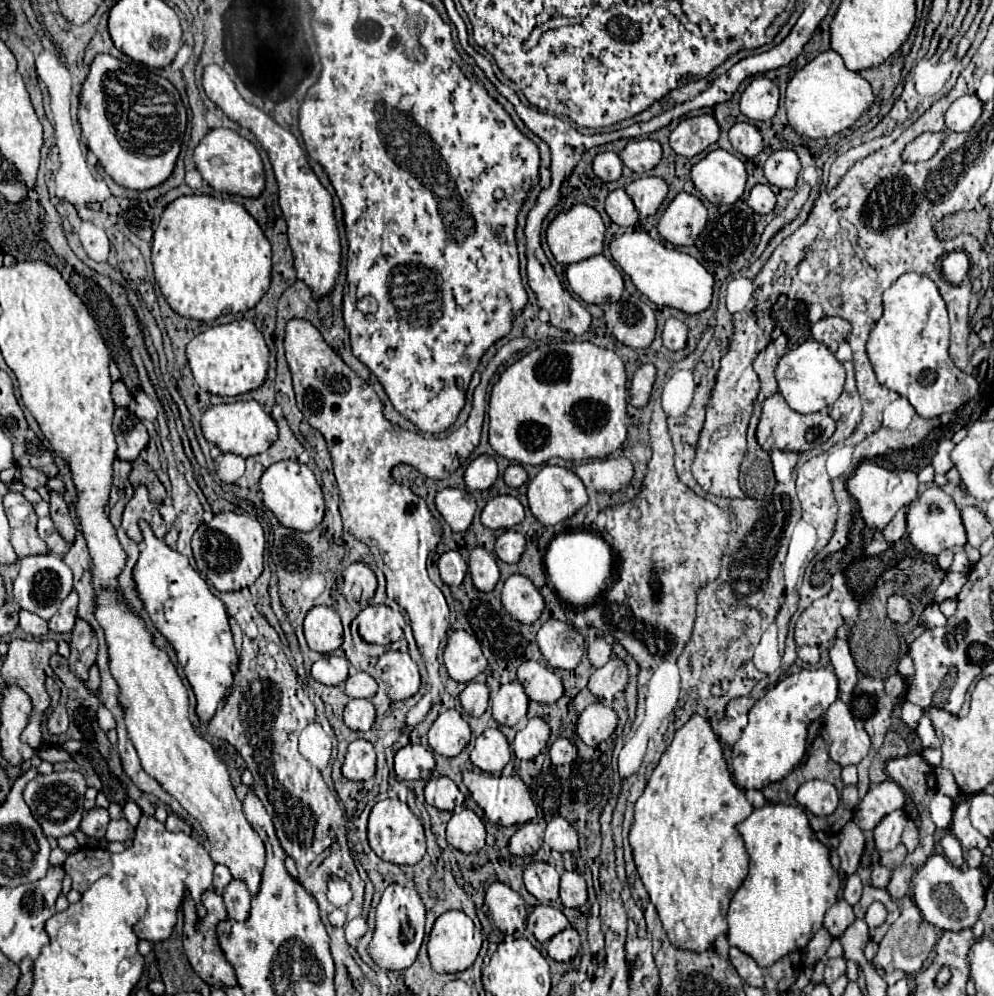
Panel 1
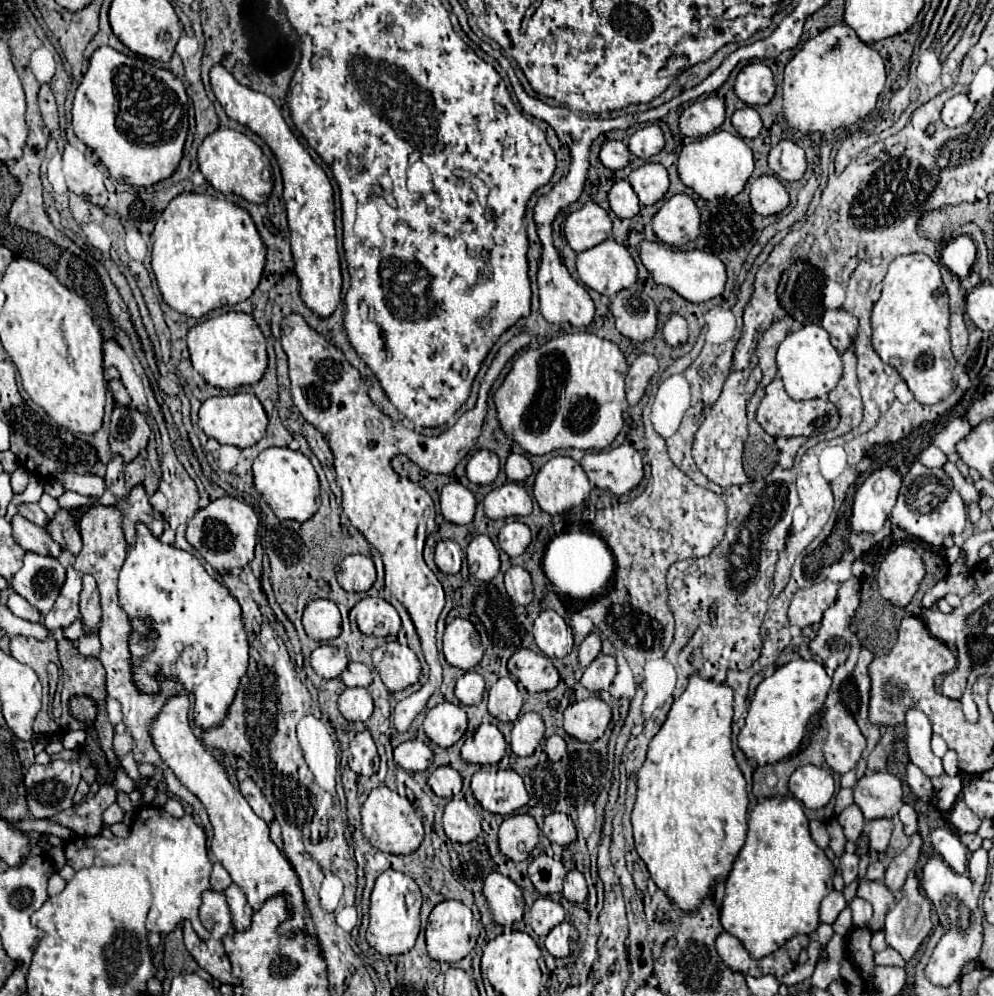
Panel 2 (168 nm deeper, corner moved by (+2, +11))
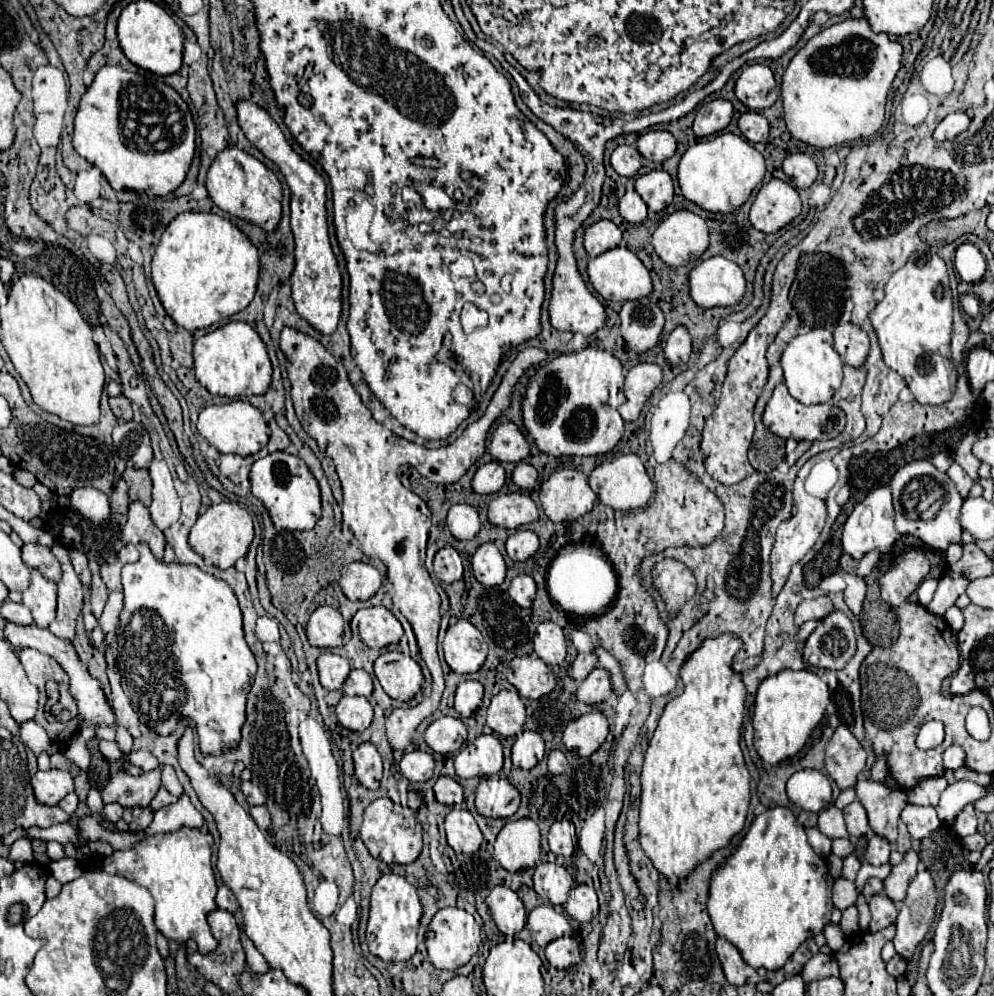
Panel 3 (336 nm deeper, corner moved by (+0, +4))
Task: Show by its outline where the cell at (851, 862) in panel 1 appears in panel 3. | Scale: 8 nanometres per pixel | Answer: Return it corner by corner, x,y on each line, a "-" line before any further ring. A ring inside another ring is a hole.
853,801
851,805
847,805
843,809
845,815
845,823
847,823
847,831
853,837
861,837
869,831
869,823
867,823
867,813
865,807
859,801

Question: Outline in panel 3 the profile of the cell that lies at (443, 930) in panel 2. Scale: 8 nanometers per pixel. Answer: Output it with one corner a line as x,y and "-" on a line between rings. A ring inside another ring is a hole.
445,907
437,911
427,927
425,937
427,937
429,961
433,963
433,967
445,971
457,971
465,963
469,963
469,959
477,953
482,940
481,926
475,921
473,915
469,915
465,909
459,907

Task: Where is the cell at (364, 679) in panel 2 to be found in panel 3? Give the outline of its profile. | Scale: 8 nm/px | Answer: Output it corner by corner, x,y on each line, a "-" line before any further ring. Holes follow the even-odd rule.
351,669
347,681
343,683
343,693
345,695
363,695
363,697
369,697
373,693
371,675
365,673
363,669

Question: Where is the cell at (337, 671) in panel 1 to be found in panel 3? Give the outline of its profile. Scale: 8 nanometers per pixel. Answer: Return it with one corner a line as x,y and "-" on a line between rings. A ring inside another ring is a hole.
321,653
317,659
317,667
319,667
319,679
321,685
329,691
341,689
343,681
349,675
349,661
341,655
335,653

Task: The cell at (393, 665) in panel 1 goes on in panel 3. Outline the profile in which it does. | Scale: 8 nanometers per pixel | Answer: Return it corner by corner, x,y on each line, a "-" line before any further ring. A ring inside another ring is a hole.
387,651
375,661
375,677
395,701
413,699
423,685
421,667
409,655
399,651

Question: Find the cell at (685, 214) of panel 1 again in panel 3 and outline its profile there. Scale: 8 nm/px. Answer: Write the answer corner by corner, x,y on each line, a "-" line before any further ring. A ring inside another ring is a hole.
675,211
655,229
651,243
661,261
669,267
683,267
697,261
709,247
705,221
691,211

